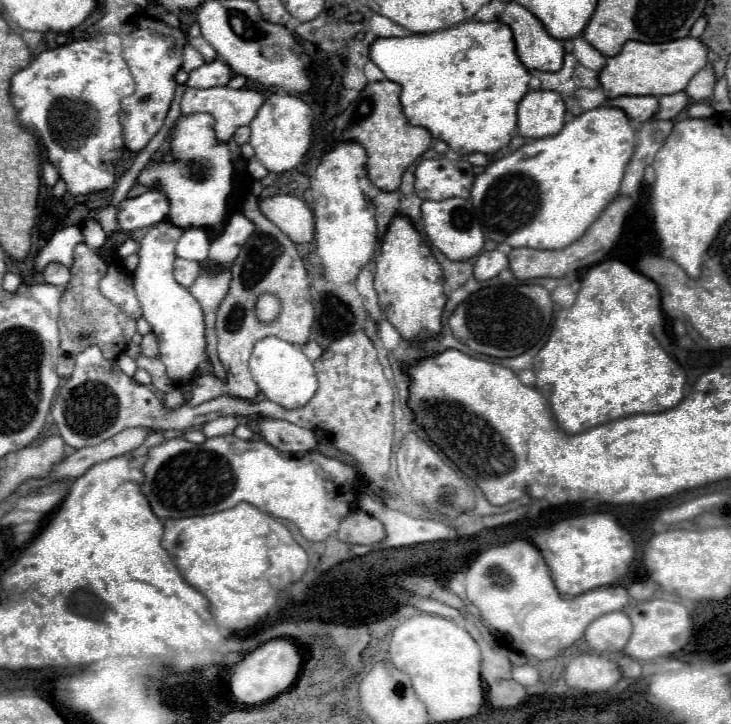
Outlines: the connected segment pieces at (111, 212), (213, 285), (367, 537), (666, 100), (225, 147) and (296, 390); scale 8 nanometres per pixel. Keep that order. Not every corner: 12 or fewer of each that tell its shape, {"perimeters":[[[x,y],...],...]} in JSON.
{"perimeters":[[[117,206],[101,208],[97,220],[105,232],[115,232],[117,226]],[[201,272],[189,292],[201,304],[211,368],[219,368],[215,312],[231,274]],[[351,510],[337,538],[347,544],[377,544],[383,524],[363,510]],[[685,92],[661,96],[655,120],[673,120],[687,106]],[[211,114],[179,116],[173,162],[135,184],[170,203],[167,222],[219,230],[233,163]],[[275,336],[255,344],[249,368],[265,398],[305,406],[315,362]]]}

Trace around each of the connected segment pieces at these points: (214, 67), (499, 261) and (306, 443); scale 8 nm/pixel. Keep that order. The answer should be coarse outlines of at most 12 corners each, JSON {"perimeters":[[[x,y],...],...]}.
{"perimeters":[[[223,60],[203,64],[189,74],[187,84],[225,86],[231,70]],[[499,250],[479,254],[475,280],[495,278],[507,266]],[[259,420],[265,442],[293,454],[317,446],[311,430],[285,420]]]}

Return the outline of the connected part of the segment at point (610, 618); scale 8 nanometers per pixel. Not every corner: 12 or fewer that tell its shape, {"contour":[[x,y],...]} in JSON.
{"contour":[[625,612],[589,624],[585,642],[599,654],[621,652],[631,636]]}

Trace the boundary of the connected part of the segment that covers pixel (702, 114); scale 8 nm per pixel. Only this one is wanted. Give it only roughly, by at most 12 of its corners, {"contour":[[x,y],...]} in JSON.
{"contour":[[693,102],[687,108],[691,118],[709,118],[715,110],[711,104]]}

